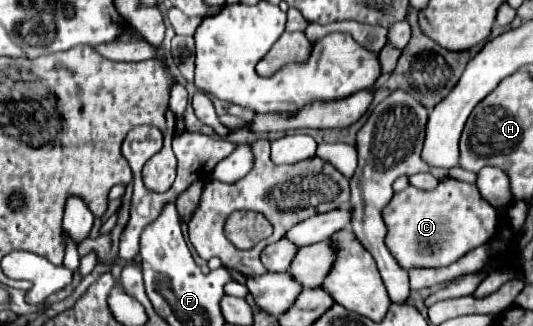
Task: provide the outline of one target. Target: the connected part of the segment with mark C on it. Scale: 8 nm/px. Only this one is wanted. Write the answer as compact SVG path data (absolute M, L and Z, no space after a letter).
M445 178L435 190L405 188L397 192L381 212L387 238L385 244L401 268L445 268L461 254L489 242L497 228L495 210L485 202L475 184Z

